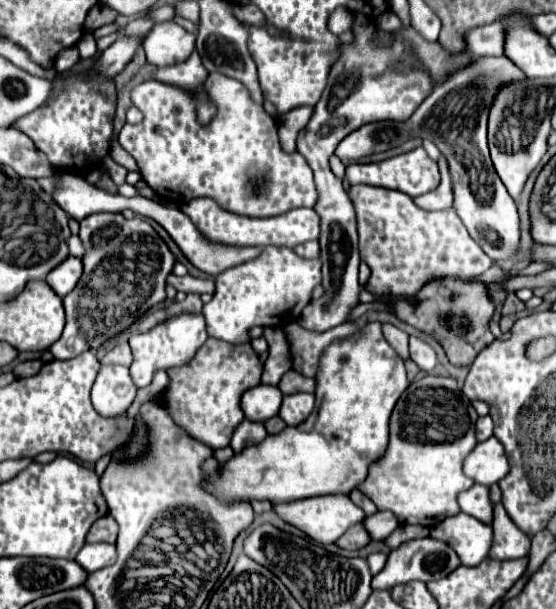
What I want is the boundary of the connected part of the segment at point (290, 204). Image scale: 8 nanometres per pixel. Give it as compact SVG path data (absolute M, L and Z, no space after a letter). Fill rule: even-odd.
M217 72L209 74L203 84L203 90L209 94L209 100L217 108L217 114L207 126L199 124L197 98L191 92L185 92L185 88L165 84L159 80L149 80L139 84L131 92L133 104L143 112L145 118L141 124L126 123L117 140L137 160L145 182L155 190L155 194L159 194L161 200L169 200L179 206L187 204L193 198L205 196L213 198L227 212L251 218L269 218L301 206L313 208L317 200L313 172L307 160L297 150L289 154L281 148L277 136L279 120L267 114L263 106L249 96L249 90L233 78L221 76Z

